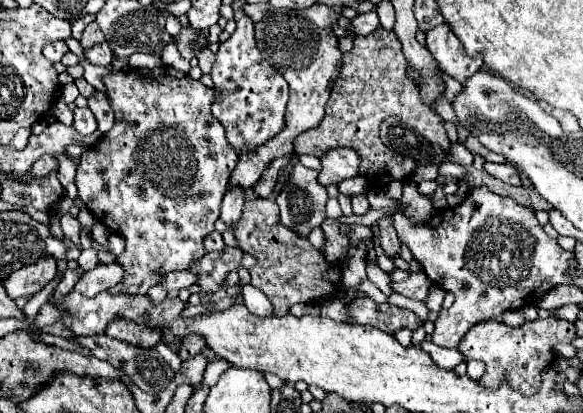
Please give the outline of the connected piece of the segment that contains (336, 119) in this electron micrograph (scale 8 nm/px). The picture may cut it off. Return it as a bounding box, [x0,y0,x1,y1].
[294,27,450,189]

